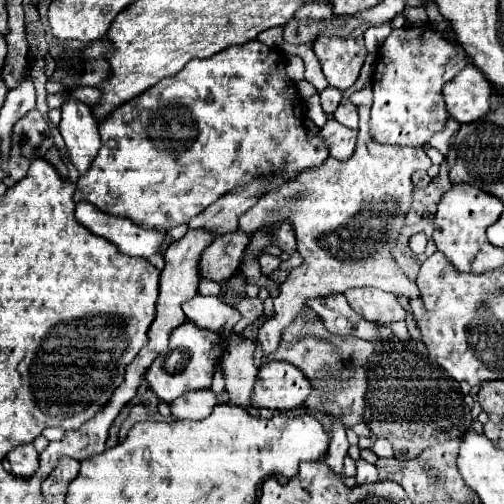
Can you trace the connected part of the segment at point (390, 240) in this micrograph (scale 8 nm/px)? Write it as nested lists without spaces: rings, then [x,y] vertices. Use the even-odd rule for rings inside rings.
[[[366,83],[364,89],[352,93],[352,101],[360,111],[360,133],[358,133],[354,157],[343,162],[334,161],[332,157],[328,157],[320,167],[304,169],[294,179],[288,179],[280,189],[258,197],[258,203],[240,217],[240,227],[246,229],[246,233],[254,233],[266,225],[280,225],[284,221],[292,223],[296,231],[298,253],[304,259],[304,263],[292,273],[288,273],[286,281],[280,285],[280,293],[274,297],[274,315],[258,331],[258,345],[262,347],[264,359],[268,359],[268,355],[280,347],[282,333],[292,321],[300,317],[302,307],[310,299],[326,299],[334,293],[344,293],[346,289],[356,289],[356,287],[382,287],[384,291],[404,295],[408,299],[420,297],[418,285],[406,277],[406,273],[398,267],[390,251],[398,241],[398,235],[406,223],[408,211],[412,209],[414,185],[410,177],[416,169],[430,167],[432,161],[420,147],[414,149],[414,147],[402,147],[402,145],[380,145],[370,137],[368,133],[368,119],[370,119],[370,105],[372,105],[370,83]],[[294,189],[304,189],[302,201],[290,203],[288,199],[292,197]]]

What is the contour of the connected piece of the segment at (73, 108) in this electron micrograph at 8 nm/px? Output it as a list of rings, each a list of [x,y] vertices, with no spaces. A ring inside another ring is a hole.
[[[68,99],[62,105],[62,121],[58,125],[70,163],[76,167],[80,175],[88,173],[94,157],[100,151],[100,133],[98,133],[98,121],[94,121],[92,109],[78,101],[78,99]]]

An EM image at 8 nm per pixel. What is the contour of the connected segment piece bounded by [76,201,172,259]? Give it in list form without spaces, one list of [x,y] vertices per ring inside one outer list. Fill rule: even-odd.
[[[80,201],[76,205],[76,217],[82,225],[86,225],[94,235],[100,235],[112,241],[122,253],[132,257],[152,257],[156,253],[164,253],[172,241],[168,239],[166,231],[144,229],[134,225],[130,219],[120,219],[94,209],[88,201]]]

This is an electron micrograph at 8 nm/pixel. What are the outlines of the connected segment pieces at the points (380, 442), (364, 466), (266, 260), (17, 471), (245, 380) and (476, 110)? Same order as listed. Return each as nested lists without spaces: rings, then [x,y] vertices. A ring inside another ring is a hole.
[[[377,439],[372,447],[372,450],[378,456],[378,458],[394,457],[393,448],[385,439]]]
[[[358,461],[358,473],[356,473],[356,479],[358,483],[374,483],[378,481],[378,471],[374,465],[366,463],[366,461]]]
[[[262,255],[260,257],[260,267],[262,267],[264,275],[270,275],[272,271],[276,271],[280,267],[280,263],[282,263],[282,259],[276,255]]]
[[[24,443],[14,447],[6,459],[12,465],[12,473],[18,477],[30,477],[36,473],[38,469],[38,451],[34,449],[32,443]]]
[[[238,335],[238,341],[228,345],[222,357],[226,391],[232,403],[242,405],[248,411],[259,411],[261,417],[270,419],[275,411],[267,408],[256,409],[252,405],[252,389],[254,389],[256,373],[258,373],[258,367],[254,363],[254,351],[256,351],[256,341],[246,339],[244,335]]]
[[[468,65],[458,77],[444,85],[446,109],[450,109],[450,115],[460,123],[476,121],[490,111],[492,91],[494,85],[486,75],[474,69],[474,65]]]

